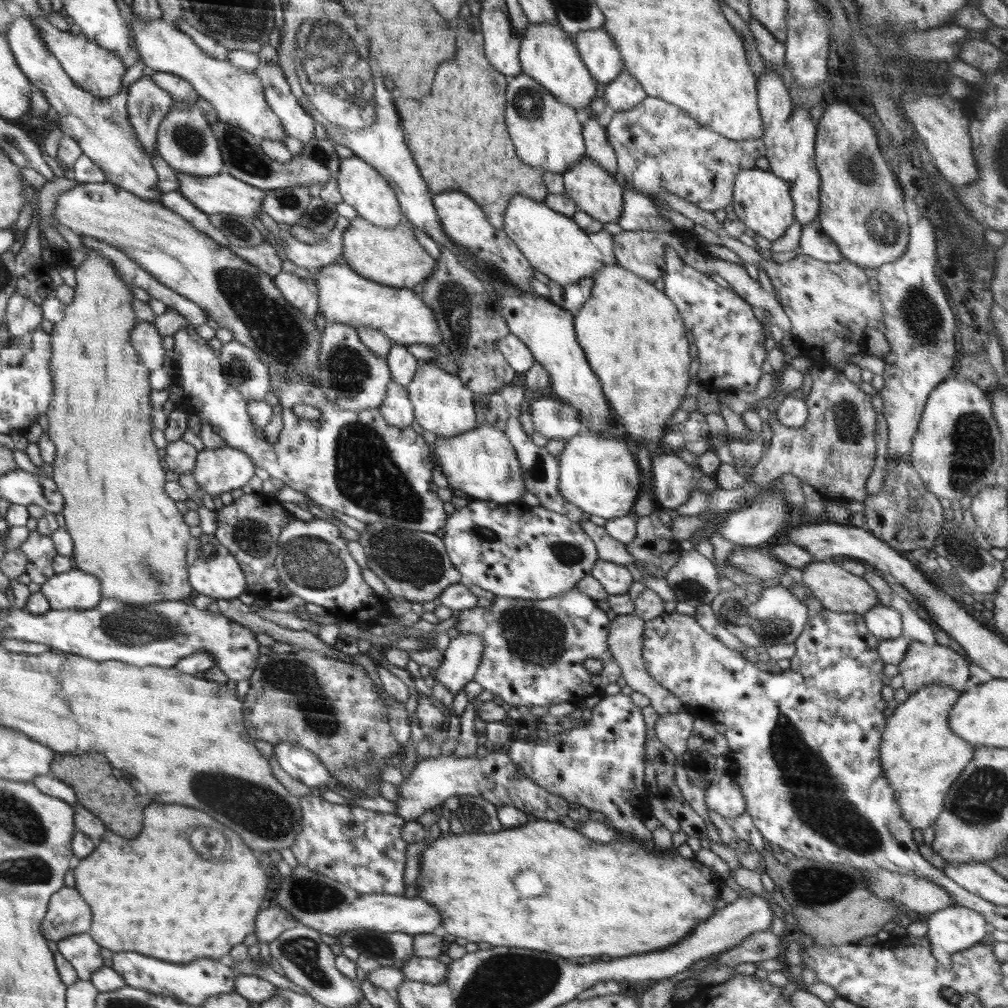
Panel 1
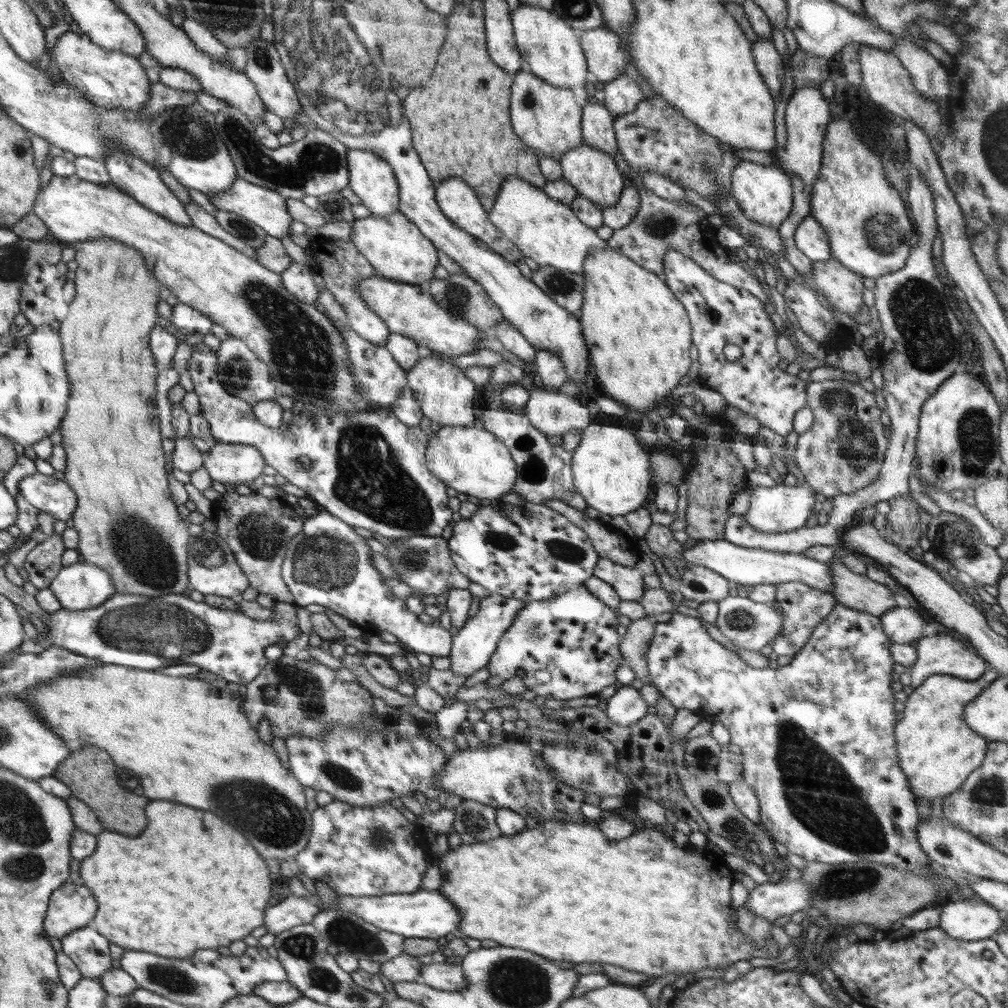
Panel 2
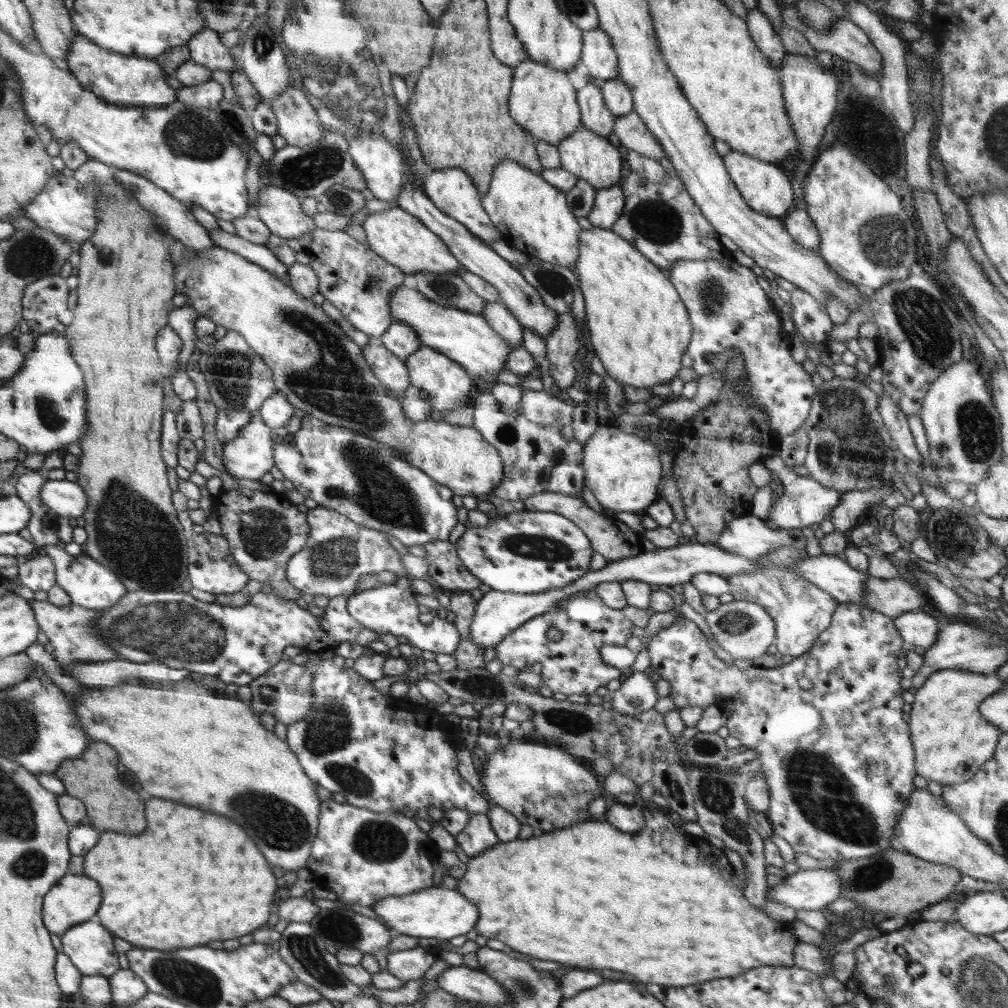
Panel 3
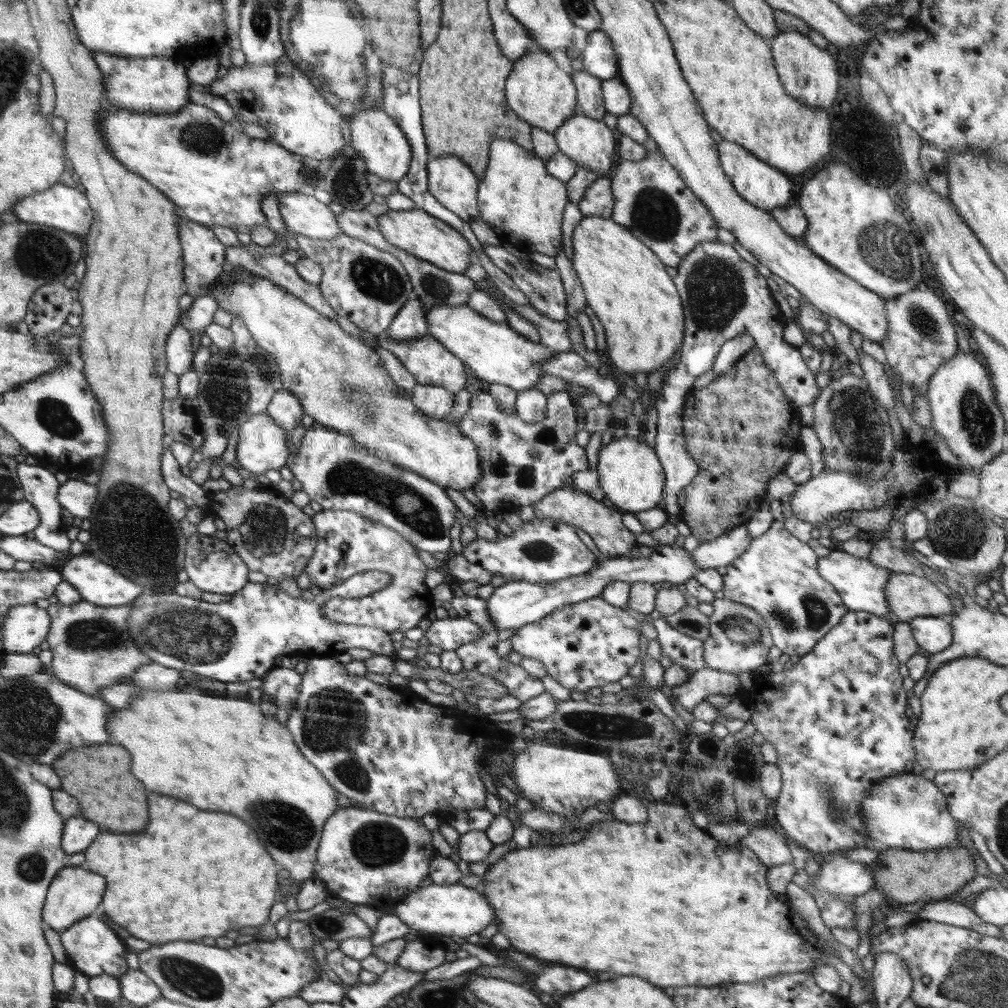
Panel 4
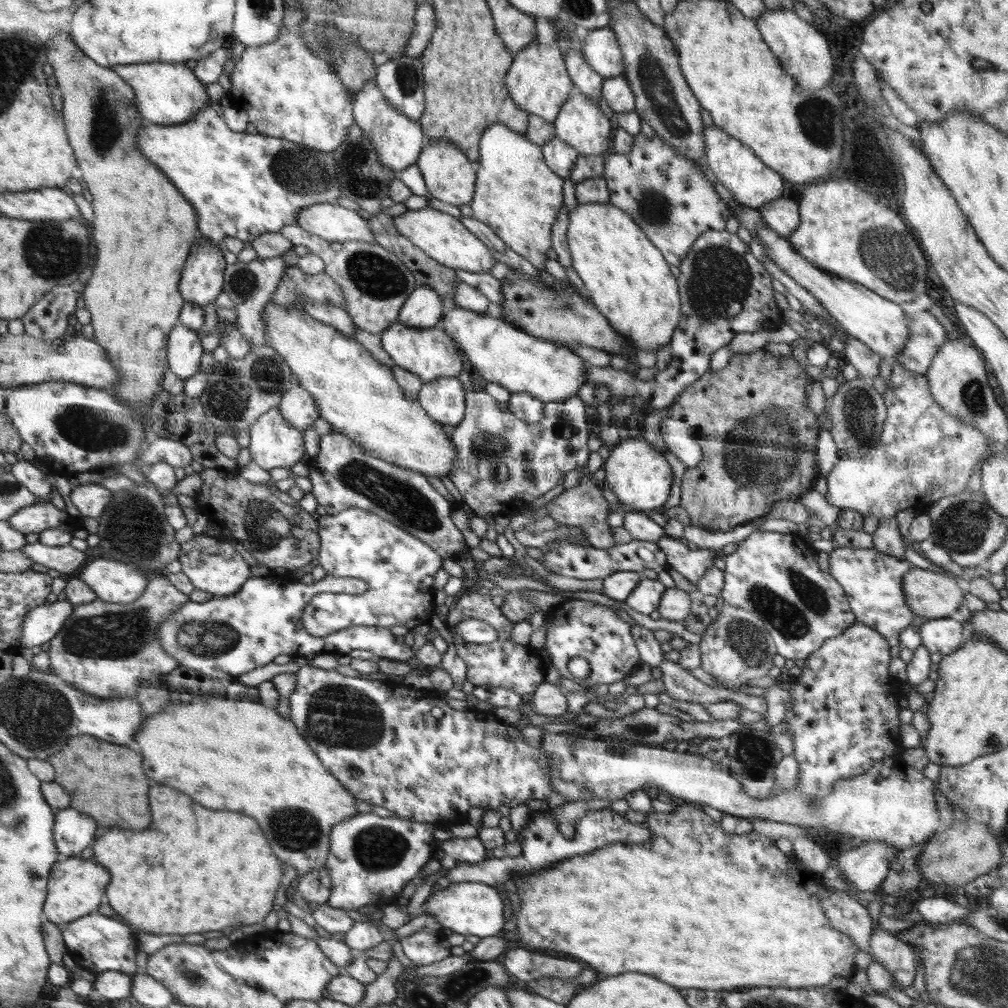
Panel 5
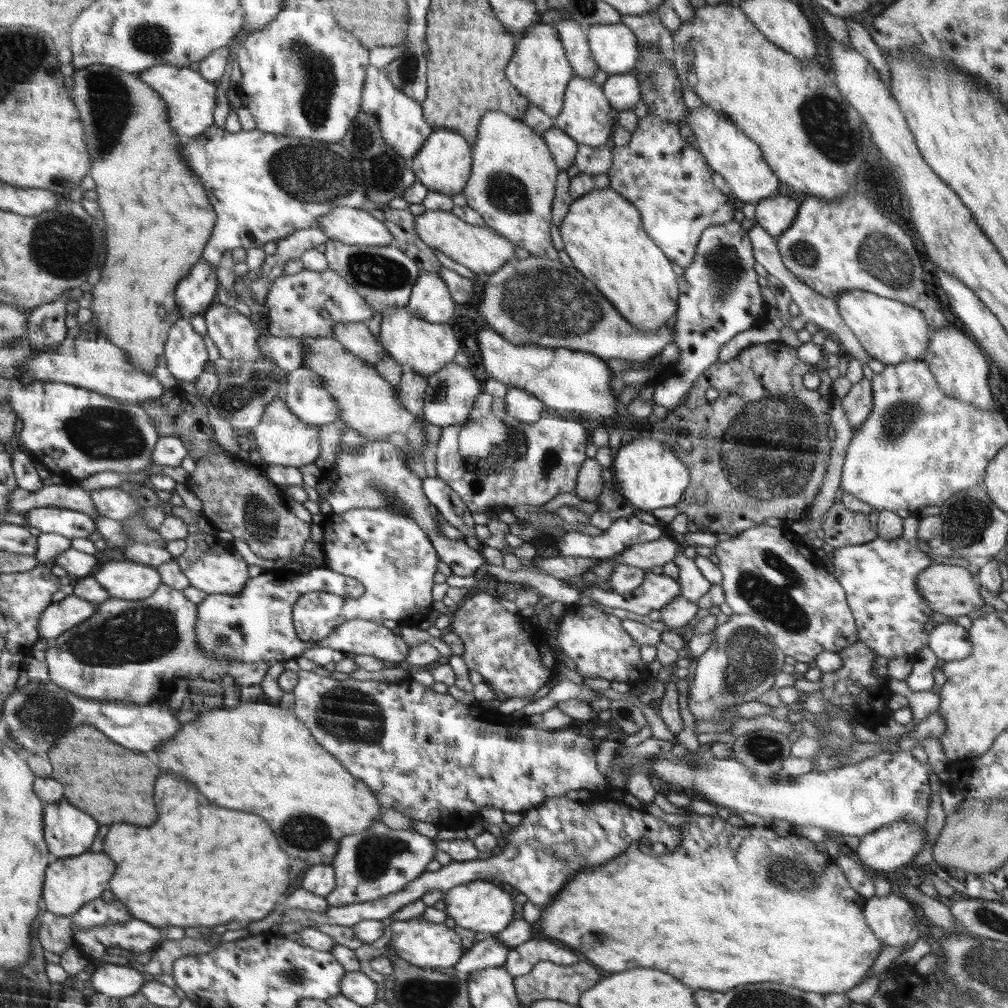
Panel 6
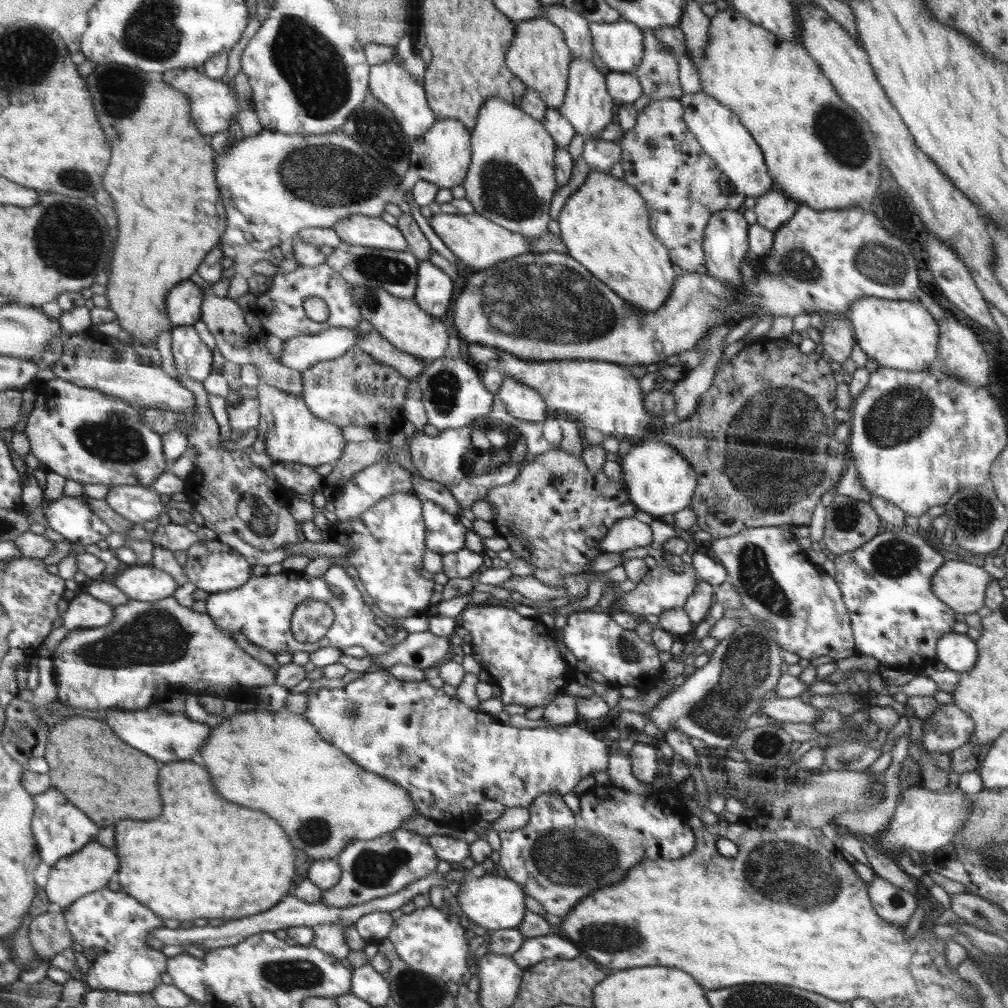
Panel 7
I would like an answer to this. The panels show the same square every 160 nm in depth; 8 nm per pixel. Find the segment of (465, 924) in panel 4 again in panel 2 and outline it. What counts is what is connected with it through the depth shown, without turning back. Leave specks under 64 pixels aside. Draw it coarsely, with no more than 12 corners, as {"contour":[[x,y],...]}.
{"contour":[[437,890],[338,895],[331,906],[406,936],[434,939],[460,922]]}

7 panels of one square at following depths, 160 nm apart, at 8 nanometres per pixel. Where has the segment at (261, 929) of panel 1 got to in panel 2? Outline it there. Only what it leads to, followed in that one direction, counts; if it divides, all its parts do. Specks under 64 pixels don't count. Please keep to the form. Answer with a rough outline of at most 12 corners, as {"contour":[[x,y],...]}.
{"contour":[[284,892],[266,910],[274,935],[310,924],[321,911],[315,901]]}

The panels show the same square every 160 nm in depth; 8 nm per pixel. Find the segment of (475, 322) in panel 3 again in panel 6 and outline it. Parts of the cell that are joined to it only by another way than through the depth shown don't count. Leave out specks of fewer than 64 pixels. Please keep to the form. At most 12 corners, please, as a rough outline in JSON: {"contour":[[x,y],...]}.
{"contour":[[477,333],[490,379],[612,426],[603,358]]}

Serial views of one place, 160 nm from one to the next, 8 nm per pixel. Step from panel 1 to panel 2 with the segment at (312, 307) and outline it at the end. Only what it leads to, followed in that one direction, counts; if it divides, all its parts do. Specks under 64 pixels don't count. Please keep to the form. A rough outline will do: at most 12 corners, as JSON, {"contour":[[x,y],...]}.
{"contour":[[292,263],[282,272],[284,287],[314,305],[319,292],[314,272]]}

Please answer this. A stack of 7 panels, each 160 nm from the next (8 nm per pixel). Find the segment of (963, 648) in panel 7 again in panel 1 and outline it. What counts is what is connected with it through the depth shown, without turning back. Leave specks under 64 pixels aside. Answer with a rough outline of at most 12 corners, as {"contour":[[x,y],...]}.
{"contour":[[878,604],[862,615],[880,641],[901,636],[902,615]]}

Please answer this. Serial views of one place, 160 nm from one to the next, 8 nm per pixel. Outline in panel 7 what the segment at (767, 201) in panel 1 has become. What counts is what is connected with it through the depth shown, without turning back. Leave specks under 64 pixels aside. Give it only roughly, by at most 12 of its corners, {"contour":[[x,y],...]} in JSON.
{"contour":[[702,90],[683,94],[684,122],[734,193],[774,180],[737,114]]}

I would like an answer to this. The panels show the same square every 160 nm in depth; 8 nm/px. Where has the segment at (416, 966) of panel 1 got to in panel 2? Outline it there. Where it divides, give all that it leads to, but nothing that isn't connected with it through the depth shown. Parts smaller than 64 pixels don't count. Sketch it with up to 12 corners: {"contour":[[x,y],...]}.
{"contour":[[432,958],[418,980],[438,990],[467,985],[462,966]]}

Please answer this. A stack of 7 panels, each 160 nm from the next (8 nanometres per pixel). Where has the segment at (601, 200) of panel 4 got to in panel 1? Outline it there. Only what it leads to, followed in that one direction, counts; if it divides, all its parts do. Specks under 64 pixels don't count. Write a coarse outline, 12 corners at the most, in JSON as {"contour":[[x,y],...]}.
{"contour":[[631,187],[623,192],[626,231],[665,232],[669,220],[654,198]]}

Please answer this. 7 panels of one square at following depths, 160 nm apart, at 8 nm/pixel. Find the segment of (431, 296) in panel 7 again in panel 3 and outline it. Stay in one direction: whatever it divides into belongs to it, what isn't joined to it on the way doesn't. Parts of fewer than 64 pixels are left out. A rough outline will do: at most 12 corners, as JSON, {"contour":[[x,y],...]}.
{"contour":[[393,322],[379,339],[405,362],[420,348],[418,333]]}

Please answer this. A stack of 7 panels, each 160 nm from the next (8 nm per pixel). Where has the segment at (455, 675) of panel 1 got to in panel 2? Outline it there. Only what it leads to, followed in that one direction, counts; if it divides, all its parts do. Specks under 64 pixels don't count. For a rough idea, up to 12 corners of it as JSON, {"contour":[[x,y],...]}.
{"contour":[[491,593],[454,631],[454,674],[487,666],[526,601]]}

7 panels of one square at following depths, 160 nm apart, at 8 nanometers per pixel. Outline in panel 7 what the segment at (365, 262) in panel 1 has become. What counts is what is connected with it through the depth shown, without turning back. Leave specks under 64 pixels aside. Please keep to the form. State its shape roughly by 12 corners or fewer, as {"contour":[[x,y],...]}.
{"contour":[[436,212],[432,230],[475,271],[530,252],[531,238],[474,214]]}

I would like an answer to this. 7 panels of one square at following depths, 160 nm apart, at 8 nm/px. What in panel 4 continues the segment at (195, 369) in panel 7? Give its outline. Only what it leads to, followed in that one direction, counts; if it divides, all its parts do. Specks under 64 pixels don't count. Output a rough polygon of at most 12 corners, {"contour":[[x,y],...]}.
{"contour":[[179,325],[164,350],[168,371],[178,376],[192,366],[193,334]]}

